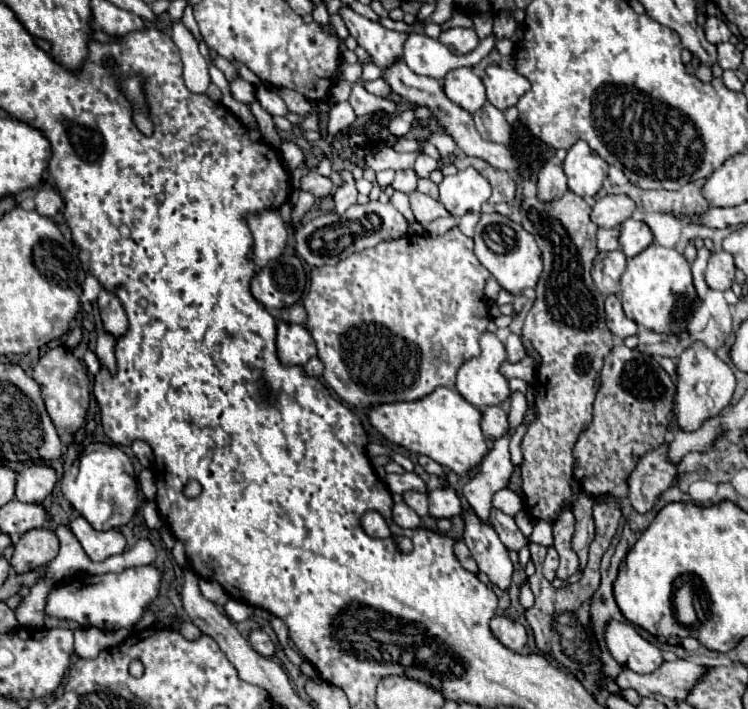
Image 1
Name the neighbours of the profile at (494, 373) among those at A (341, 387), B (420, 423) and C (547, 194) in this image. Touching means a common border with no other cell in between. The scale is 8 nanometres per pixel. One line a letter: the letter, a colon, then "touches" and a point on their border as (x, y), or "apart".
A: touches (470, 358)
B: touches (467, 400)
C: apart

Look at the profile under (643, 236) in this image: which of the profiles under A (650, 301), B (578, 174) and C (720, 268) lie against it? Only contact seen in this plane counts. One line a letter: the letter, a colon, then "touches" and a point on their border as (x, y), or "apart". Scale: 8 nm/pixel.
A: touches (640, 252)
B: apart
C: apart

